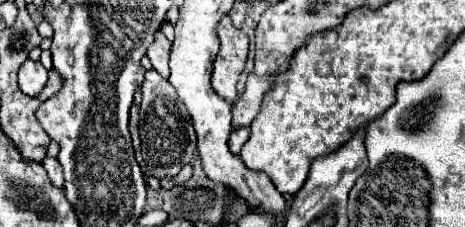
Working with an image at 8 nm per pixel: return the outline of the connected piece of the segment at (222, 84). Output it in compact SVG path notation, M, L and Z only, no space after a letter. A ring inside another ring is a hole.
M228 16L222 18L218 26L218 36L220 36L222 48L214 62L212 86L224 100L234 102L238 100L236 82L248 58L248 42L244 42L244 32L236 30Z

